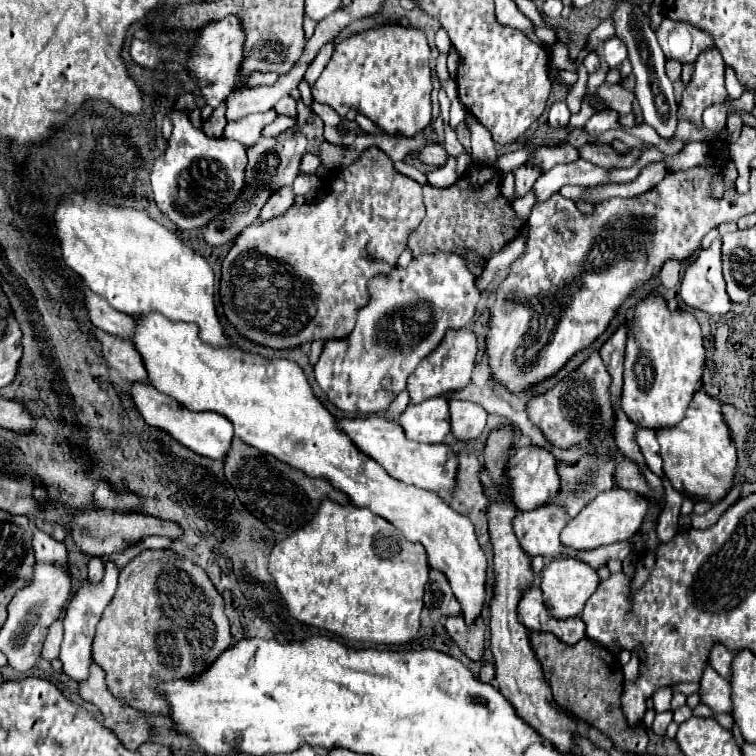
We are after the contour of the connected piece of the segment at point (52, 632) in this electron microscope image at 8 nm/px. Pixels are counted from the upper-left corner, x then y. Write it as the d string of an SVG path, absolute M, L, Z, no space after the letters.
M55 620L51 626L49 626L49 634L47 634L47 640L45 640L45 648L43 648L43 658L45 660L55 660L59 656L59 650L61 650L61 642L63 642L63 624L61 620Z

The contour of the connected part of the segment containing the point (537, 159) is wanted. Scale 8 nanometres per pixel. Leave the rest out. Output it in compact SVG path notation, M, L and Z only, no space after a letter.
M571 144L563 146L541 146L535 148L529 156L529 162L539 166L541 172L547 172L555 164L565 164L565 162L577 162L579 160L579 150L573 148Z

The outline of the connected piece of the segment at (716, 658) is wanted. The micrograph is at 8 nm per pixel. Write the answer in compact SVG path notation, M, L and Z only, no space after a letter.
M713 644L711 654L709 654L709 662L711 666L723 676L726 680L731 678L731 660L733 660L733 652L729 652L723 644Z

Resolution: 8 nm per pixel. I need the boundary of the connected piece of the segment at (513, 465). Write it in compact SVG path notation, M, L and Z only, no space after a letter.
M529 446L529 448L517 448L515 454L509 460L509 478L511 478L511 496L515 500L515 506L519 510L535 510L539 506L545 506L551 502L559 490L559 472L557 472L557 460L555 456L541 448L541 446Z

